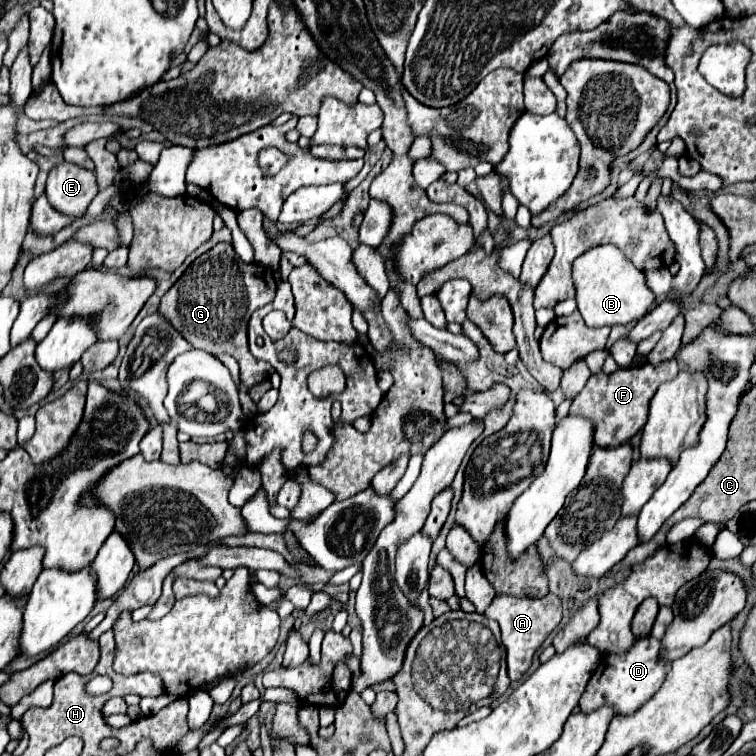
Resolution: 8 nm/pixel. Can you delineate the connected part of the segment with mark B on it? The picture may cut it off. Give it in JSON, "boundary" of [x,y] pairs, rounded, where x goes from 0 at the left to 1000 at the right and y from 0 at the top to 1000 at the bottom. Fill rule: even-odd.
{"boundary":[[[794,324],[762,340],[757,348],[757,369],[765,411],[780,433],[810,433],[844,425],[865,401],[865,388],[852,377],[852,361],[841,356],[812,324]]]}

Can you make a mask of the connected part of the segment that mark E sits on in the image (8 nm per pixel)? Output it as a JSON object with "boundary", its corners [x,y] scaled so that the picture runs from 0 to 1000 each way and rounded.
{"boundary":[[[79,216],[63,229],[61,261],[71,276],[90,287],[106,287],[130,255],[127,229],[98,216]]]}

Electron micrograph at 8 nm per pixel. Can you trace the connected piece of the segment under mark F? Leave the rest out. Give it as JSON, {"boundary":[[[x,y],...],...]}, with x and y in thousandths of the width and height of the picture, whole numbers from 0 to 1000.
{"boundary":[[[894,475],[876,478],[873,483],[844,483],[836,488],[820,488],[810,496],[791,493],[778,501],[772,515],[762,522],[754,546],[767,546],[772,552],[783,552],[788,557],[788,589],[791,591],[815,591],[833,583],[844,567],[852,565],[857,554],[860,525],[868,520],[873,507],[886,504],[897,493]]]}

